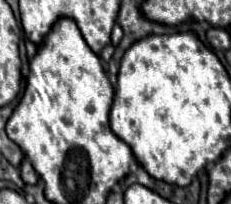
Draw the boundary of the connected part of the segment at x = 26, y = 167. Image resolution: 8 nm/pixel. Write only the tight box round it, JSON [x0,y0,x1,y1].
[19,158,39,184]

